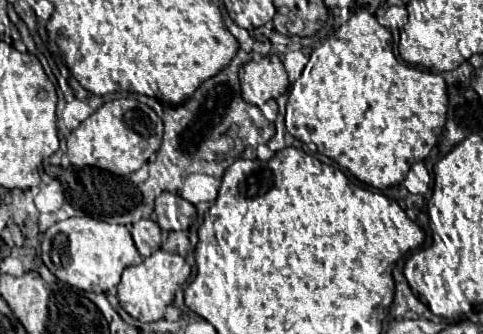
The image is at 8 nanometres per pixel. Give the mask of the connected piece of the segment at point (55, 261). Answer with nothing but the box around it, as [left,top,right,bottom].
[41,215,143,293]

